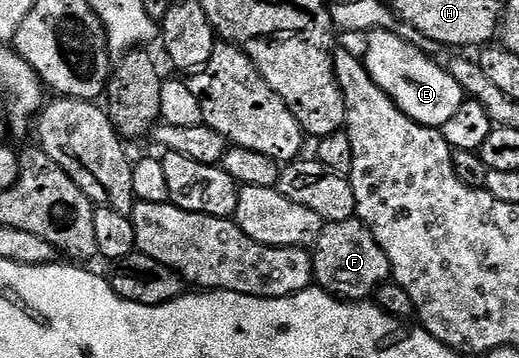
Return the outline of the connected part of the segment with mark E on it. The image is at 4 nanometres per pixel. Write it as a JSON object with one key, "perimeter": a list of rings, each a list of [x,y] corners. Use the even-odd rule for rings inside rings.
{"perimeter":[[[376,29],[366,38],[367,53],[362,54],[364,65],[375,82],[395,100],[395,106],[417,123],[442,127],[461,107],[465,94],[457,79],[429,53],[422,53],[413,43],[384,29]]]}

